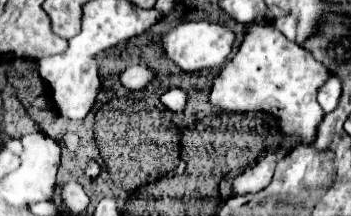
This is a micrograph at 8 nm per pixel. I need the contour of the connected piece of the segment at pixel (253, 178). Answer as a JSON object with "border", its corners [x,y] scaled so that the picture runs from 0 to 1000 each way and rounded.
{"border":[[[775,106],[701,125],[678,245],[627,319],[627,347],[610,356],[598,477],[627,505],[758,514],[781,532],[803,644],[792,690],[764,699],[752,736],[661,838],[661,903],[746,884],[764,866],[781,773],[798,736],[809,736],[843,671],[883,671],[900,644],[912,579],[912,486],[900,468],[900,421],[929,356],[940,356],[934,319],[895,282],[872,227],[821,190],[815,162],[803,162]]]}

